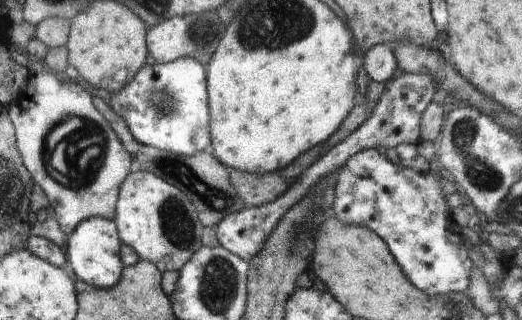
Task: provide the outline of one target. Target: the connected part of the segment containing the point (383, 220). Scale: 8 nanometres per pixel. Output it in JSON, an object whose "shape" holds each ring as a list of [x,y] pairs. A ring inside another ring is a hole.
{"shape":[[[376,148],[358,151],[339,168],[338,173],[331,215],[334,215],[338,221],[342,221],[344,225],[362,225],[383,238],[388,249],[393,253],[396,263],[401,265],[404,275],[409,277],[409,280],[424,293],[433,296],[467,291],[468,281],[472,281],[472,279],[468,279],[473,275],[472,261],[466,255],[468,245],[462,243],[463,237],[460,239],[460,229],[456,229],[458,231],[458,235],[456,235],[454,225],[448,217],[448,207],[446,207],[446,203],[449,203],[448,197],[444,197],[443,188],[438,183],[440,178],[448,177],[445,173],[428,171],[422,172],[420,175],[420,172],[414,173],[414,171],[410,171],[410,168],[402,167],[400,169],[398,164],[392,165],[384,155],[380,155]],[[420,209],[424,213],[422,237],[410,237],[410,231],[412,233],[418,231],[416,223],[410,225],[410,221],[416,221],[416,215],[420,213]]]}

